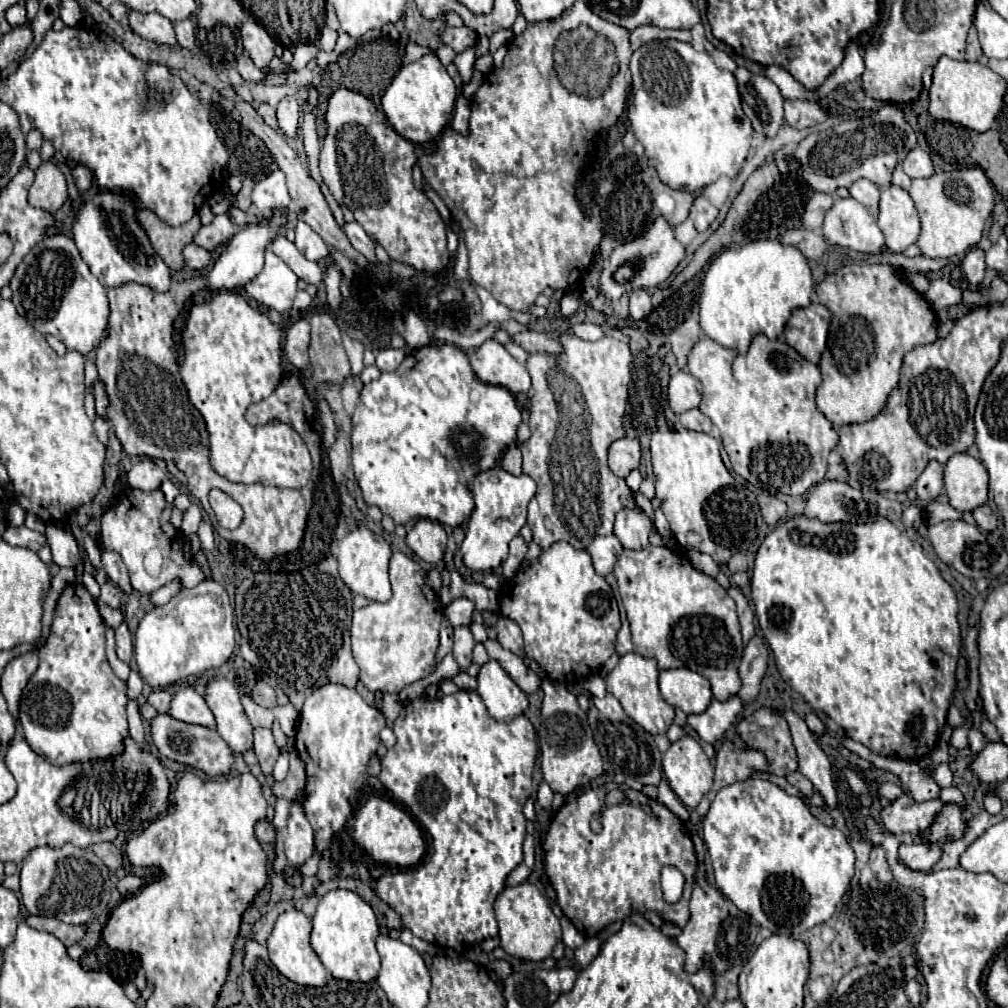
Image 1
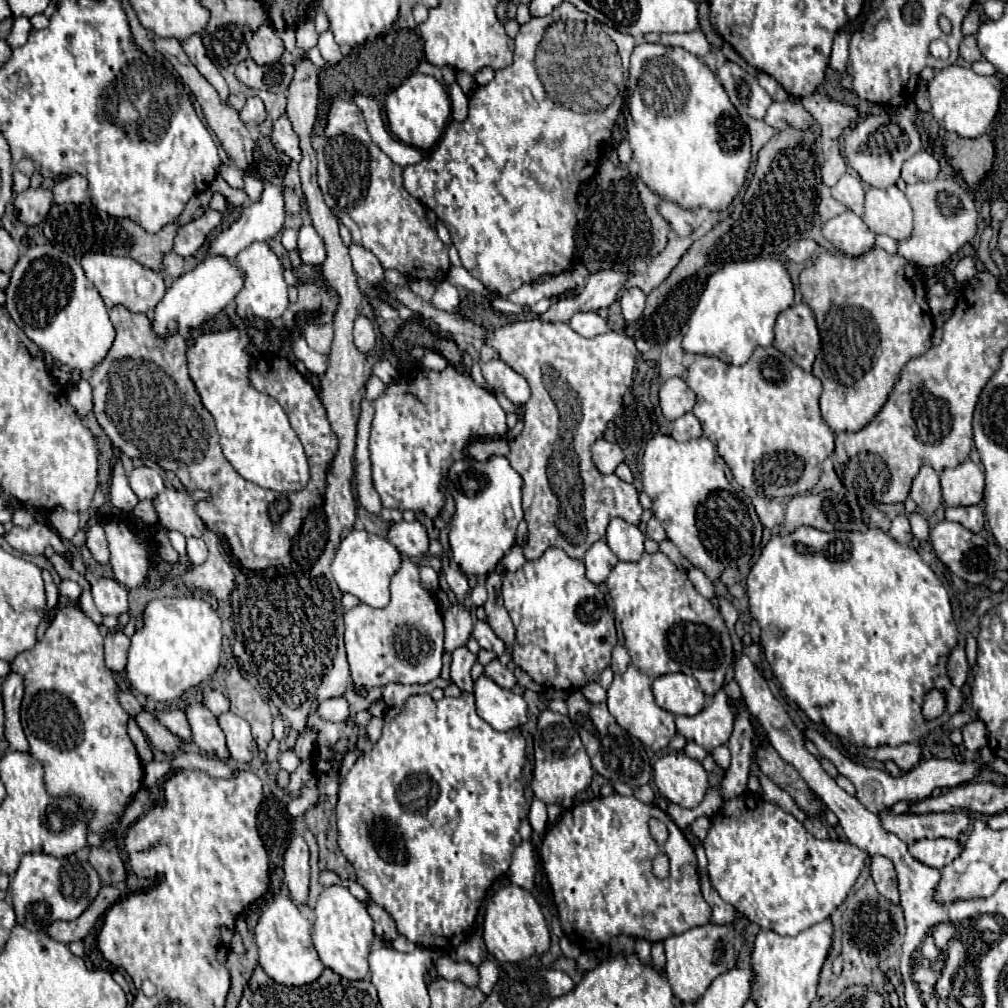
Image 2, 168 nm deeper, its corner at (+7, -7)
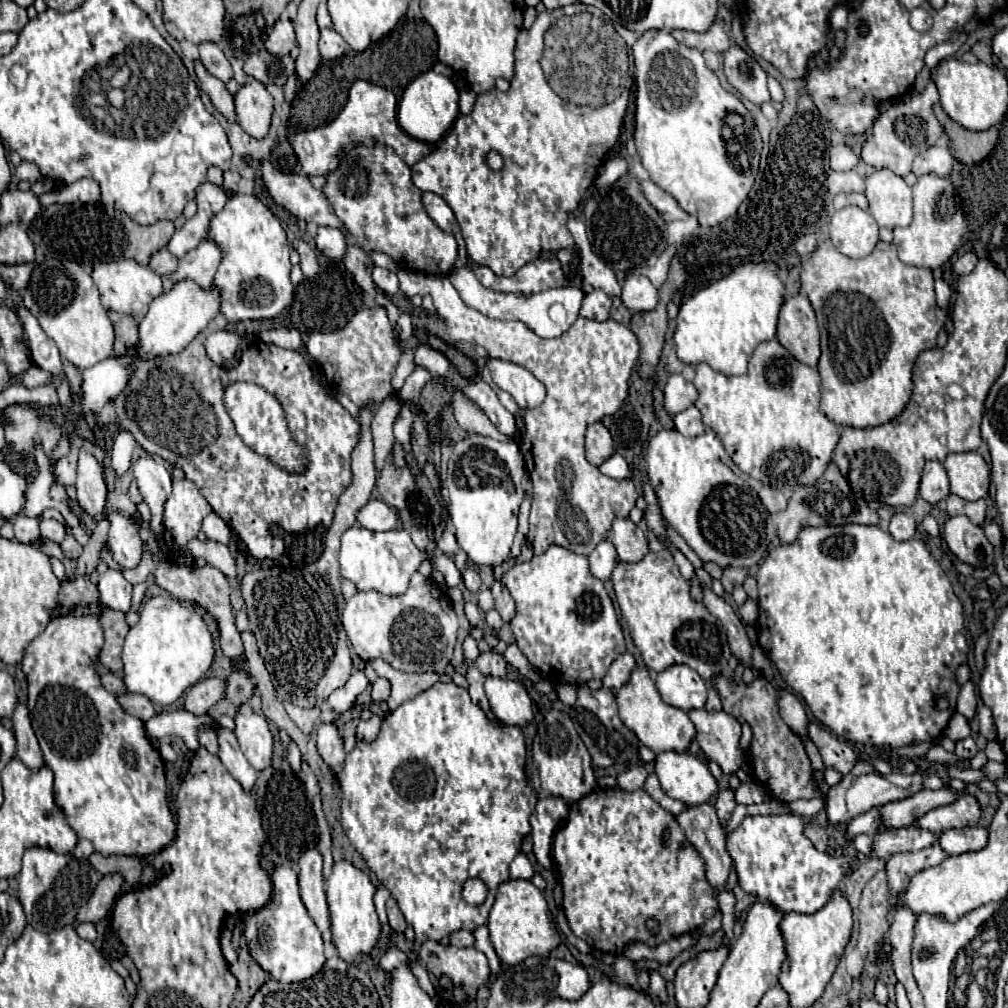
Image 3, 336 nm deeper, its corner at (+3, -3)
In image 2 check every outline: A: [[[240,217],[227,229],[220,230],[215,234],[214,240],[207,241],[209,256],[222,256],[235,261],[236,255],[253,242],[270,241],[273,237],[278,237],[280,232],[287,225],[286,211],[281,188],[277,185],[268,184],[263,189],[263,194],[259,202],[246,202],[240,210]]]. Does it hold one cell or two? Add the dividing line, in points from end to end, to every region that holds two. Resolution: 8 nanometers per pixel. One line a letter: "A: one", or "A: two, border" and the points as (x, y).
A: one

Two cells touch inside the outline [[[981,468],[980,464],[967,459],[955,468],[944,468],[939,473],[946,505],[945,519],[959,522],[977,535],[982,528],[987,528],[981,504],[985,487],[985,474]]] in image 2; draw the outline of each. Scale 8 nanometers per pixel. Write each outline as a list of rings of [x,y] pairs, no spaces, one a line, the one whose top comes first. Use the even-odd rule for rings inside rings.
[[[970,459],[955,468],[944,468],[939,473],[943,503],[951,507],[981,504],[985,487],[981,468]]]
[[[982,504],[958,507],[946,506],[945,509],[946,520],[959,522],[972,533],[980,535],[980,530],[987,528]]]

